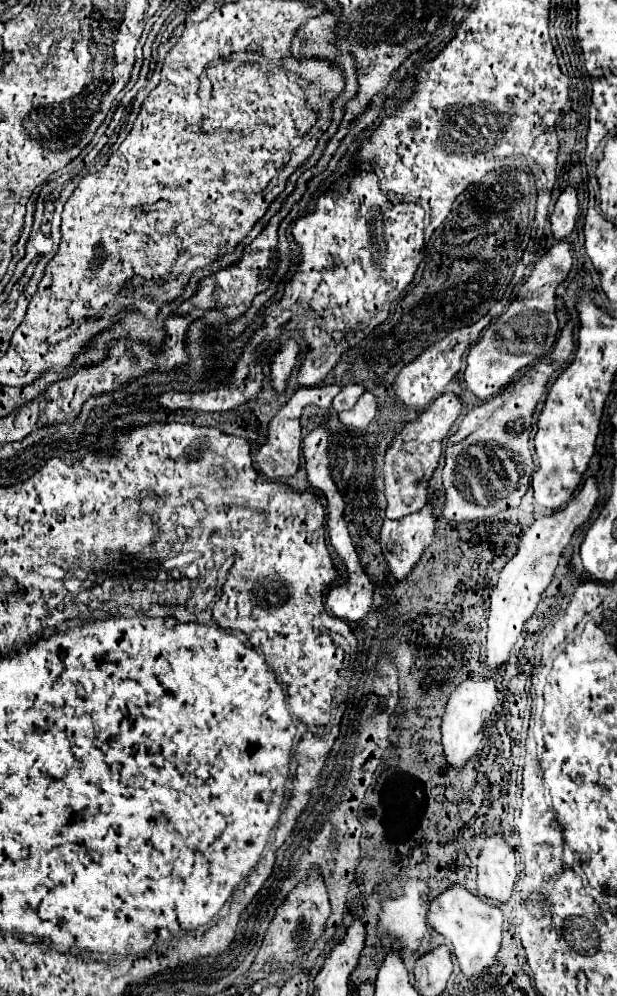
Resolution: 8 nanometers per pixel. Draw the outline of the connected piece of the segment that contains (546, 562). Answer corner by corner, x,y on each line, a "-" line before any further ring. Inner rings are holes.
588,478
582,484
582,490
578,492
578,496
572,498
566,508
556,510
552,516
544,516
544,518
536,520
530,526
530,530
522,536
516,554
502,568
498,584
496,584
496,590
492,590
488,624
492,624
492,622
526,624
526,620
536,612
544,590
552,582
554,570
558,566
558,560
560,560
564,548
570,544
574,532
590,518
590,512
594,510
596,502
598,502
598,496
600,496
600,492
598,492
596,480
-
498,612
500,612
500,620
496,620

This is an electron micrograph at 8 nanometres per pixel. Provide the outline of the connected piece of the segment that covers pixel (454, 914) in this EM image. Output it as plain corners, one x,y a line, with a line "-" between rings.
452,886
444,894
434,898
426,914
426,924
434,932
450,940
454,954
458,958
460,970
468,980
480,978
480,974
488,970
484,966
490,966
496,962
500,944
502,944
502,910
490,902
476,898
466,888

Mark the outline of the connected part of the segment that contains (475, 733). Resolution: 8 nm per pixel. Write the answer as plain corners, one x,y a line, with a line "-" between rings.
480,678
480,680
464,680
452,694
446,706
446,712
442,716
442,746
446,762
462,772
466,762
480,750
480,744
484,740
484,726
486,720
494,714
494,708
498,704
496,686
492,678

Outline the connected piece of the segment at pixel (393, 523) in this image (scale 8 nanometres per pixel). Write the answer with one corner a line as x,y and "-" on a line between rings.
426,504
420,512
408,514
398,520
384,520
380,530
380,546
390,566
390,574
396,580
404,580
410,574
412,566
420,560
424,550
434,542
434,534
436,534
436,520
432,516
432,504

